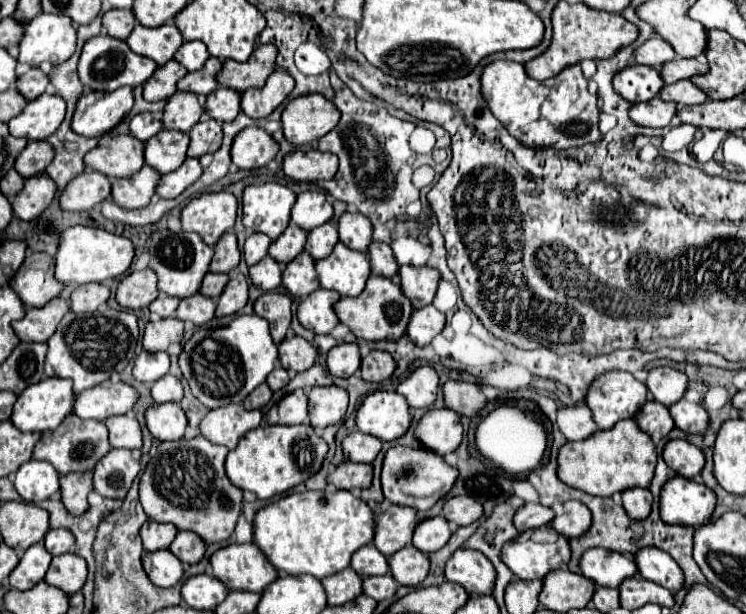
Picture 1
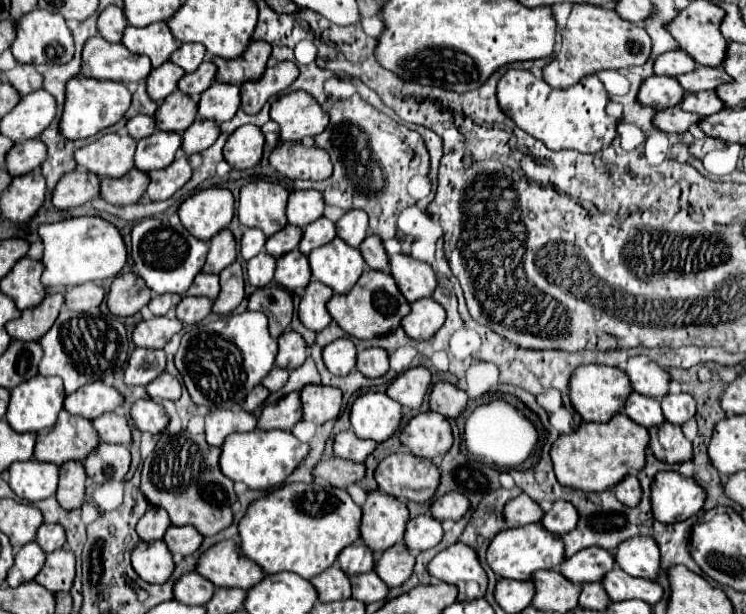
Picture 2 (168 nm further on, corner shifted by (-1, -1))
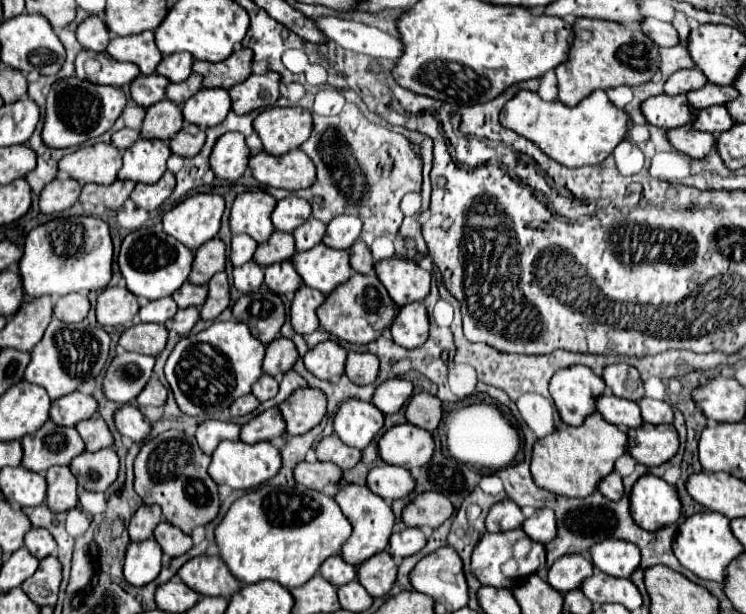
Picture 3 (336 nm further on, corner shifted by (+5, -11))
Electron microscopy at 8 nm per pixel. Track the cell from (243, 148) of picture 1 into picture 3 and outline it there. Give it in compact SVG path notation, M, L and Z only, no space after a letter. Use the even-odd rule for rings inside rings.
M225 133L217 139L211 151L211 169L217 179L237 181L247 169L249 155L243 133Z

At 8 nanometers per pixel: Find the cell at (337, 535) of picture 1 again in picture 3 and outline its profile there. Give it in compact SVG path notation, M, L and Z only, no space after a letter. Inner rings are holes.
M261 485L229 507L215 529L215 541L221 549L221 559L241 583L275 579L283 587L293 589L305 585L327 557L337 555L351 531L349 519L345 519L333 497L301 485Z

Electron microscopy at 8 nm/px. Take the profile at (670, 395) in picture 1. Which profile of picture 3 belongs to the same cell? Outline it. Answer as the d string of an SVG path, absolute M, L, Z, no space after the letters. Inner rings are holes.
M625 363L607 365L601 377L605 379L605 385L611 389L611 393L617 397L623 397L629 401L639 401L645 397L641 375L631 365L625 365Z

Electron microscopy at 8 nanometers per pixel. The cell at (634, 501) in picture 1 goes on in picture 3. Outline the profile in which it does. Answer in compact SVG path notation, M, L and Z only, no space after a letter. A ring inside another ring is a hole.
M613 471L611 475L607 475L597 489L599 489L599 493L605 495L609 501L619 501L619 499L625 495L625 489L623 489L623 483L621 483L621 477L619 477L617 471Z

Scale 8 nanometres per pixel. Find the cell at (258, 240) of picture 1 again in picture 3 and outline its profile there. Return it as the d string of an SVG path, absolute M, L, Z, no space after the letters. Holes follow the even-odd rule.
M235 235L231 241L231 255L229 255L233 267L241 267L249 259L253 259L255 249L257 249L255 239L251 239L249 235Z

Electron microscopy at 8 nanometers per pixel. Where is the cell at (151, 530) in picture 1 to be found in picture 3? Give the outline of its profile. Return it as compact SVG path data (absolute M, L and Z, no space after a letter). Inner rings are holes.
M141 505L137 509L137 515L133 515L131 525L129 525L129 537L131 541L145 541L153 537L153 531L161 523L161 509L159 507L149 507Z

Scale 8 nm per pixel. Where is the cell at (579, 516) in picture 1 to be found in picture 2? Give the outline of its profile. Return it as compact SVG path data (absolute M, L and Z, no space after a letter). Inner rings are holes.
M555 501L551 511L547 511L541 519L543 527L551 533L557 533L557 535L563 535L563 533L569 533L571 529L575 529L577 525L577 519L579 515L575 513L575 507L567 501Z

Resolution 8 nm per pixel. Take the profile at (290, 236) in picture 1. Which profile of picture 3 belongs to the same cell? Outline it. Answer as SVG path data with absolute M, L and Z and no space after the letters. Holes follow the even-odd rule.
M275 231L269 241L261 243L253 255L253 261L259 263L261 267L267 267L271 263L279 263L279 261L287 261L291 259L295 253L295 239L291 233L281 233Z

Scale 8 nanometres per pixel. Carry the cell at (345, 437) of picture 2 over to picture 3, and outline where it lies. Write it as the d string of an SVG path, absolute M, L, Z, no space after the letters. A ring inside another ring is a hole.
M337 435L323 437L323 439L319 441L315 453L317 453L317 459L319 459L319 461L335 463L335 465L341 467L343 471L355 467L355 465L361 461L361 451L357 451L357 449L341 443L341 439L337 439Z

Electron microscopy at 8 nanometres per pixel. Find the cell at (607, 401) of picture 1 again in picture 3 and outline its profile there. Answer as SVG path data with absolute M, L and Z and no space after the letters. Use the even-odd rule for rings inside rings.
M573 365L557 371L549 383L555 407L567 425L581 425L597 411L597 399L605 395L605 383L589 367Z

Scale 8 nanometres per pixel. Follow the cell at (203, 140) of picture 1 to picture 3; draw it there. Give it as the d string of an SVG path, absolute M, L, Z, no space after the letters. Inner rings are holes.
M185 123L183 129L171 139L171 151L179 157L193 157L205 145L205 129Z

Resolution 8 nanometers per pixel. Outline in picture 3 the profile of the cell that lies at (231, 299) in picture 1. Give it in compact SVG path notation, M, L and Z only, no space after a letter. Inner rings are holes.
M217 273L213 275L213 279L209 281L209 297L201 309L201 319L203 321L213 321L221 311L225 311L229 307L231 295L229 295L229 281L227 281L227 273Z

